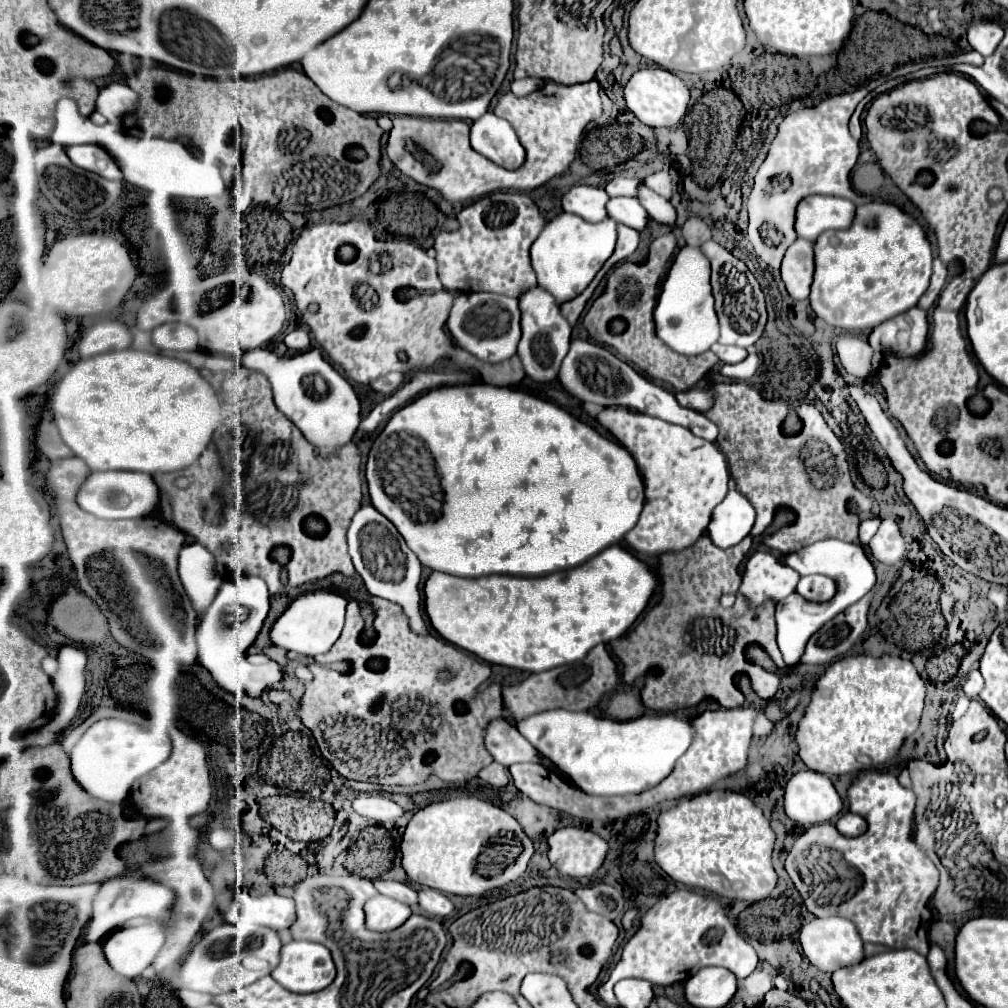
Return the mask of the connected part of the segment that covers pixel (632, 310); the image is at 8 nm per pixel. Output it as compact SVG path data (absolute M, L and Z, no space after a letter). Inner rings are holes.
M623 261L613 269L613 273L607 279L605 291L593 301L591 309L583 317L583 325L587 327L591 339L595 339L601 345L613 347L619 357L631 365L635 365L641 373L645 373L651 379L659 379L665 383L671 383L675 389L679 387L691 387L695 385L719 359L715 353L705 351L697 357L685 357L671 347L667 347L657 335L655 335L655 323L653 323L653 309L657 301L657 287L661 279L655 279L655 271L647 271L647 263L631 263ZM613 319L625 321L625 331L619 335L613 335L609 325Z

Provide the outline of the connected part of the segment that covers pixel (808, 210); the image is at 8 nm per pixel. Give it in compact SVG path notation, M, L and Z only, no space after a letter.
M809 195L795 211L795 231L803 239L815 241L827 229L847 229L853 221L855 205L843 197Z

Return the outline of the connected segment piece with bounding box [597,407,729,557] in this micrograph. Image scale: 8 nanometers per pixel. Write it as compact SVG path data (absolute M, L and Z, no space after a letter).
M607 407L597 415L597 421L627 447L645 485L645 505L637 525L625 535L627 545L649 557L691 547L707 531L713 509L729 491L729 469L721 449L711 441L695 437L681 425L627 407Z

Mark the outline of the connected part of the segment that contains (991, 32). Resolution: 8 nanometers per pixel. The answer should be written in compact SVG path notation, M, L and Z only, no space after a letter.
M981 21L981 23L973 23L967 29L967 35L971 47L979 51L983 57L987 57L991 55L991 51L995 51L999 41L1003 39L1003 27L993 21Z

